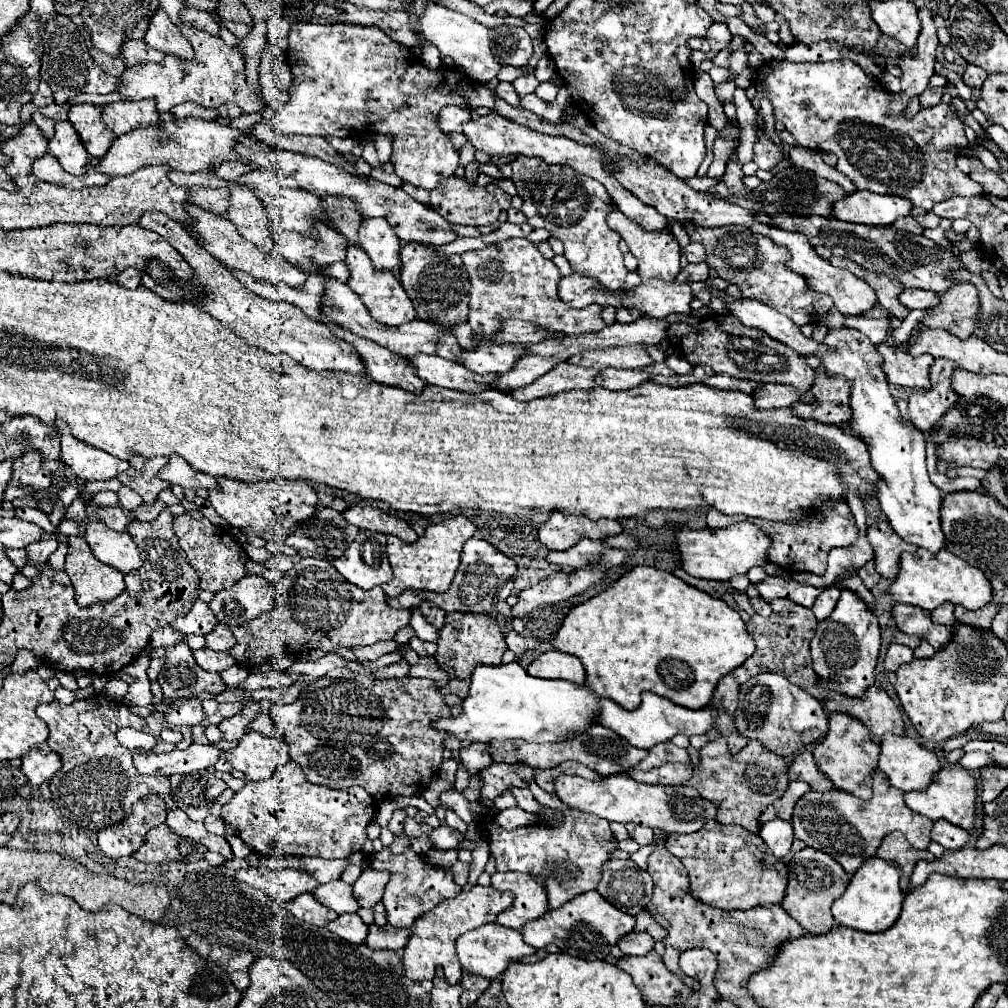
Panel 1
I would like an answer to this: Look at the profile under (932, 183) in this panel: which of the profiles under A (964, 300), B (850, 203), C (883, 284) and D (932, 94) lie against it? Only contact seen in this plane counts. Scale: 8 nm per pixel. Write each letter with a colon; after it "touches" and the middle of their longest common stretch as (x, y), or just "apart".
A: apart
B: touches (886, 194)
C: apart
D: touches (930, 106)

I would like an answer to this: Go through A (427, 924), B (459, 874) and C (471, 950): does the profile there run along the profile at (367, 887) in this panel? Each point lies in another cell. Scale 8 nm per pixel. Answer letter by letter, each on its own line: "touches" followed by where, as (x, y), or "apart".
A: apart
B: apart
C: apart

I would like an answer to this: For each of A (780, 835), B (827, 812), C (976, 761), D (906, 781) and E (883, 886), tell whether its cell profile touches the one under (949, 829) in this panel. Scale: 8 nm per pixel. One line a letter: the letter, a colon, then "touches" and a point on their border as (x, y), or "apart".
A: apart
B: touches (931, 830)
C: apart
D: apart
E: apart

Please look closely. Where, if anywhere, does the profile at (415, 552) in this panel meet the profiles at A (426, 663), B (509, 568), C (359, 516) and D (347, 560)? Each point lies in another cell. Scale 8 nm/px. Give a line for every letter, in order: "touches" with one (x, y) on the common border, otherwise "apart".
A: apart
B: touches (451, 580)
C: touches (402, 539)
D: touches (389, 562)

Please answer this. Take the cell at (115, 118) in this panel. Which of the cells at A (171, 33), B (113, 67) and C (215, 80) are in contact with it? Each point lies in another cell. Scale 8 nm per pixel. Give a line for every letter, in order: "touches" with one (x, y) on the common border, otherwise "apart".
A: apart
B: apart
C: touches (148, 98)

